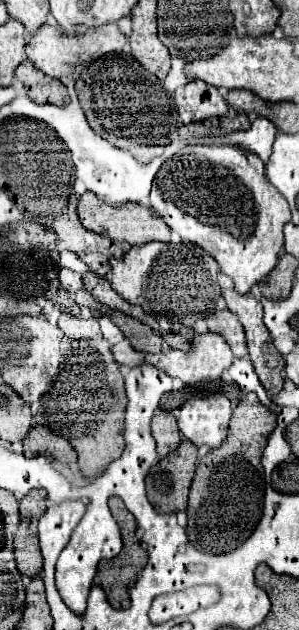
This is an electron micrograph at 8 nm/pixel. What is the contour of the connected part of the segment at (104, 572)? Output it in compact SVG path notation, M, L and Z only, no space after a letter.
M117 496L109 498L109 508L111 508L111 514L113 514L113 518L117 520L117 524L119 524L119 528L121 528L121 534L123 534L123 550L121 550L121 554L119 554L117 558L99 562L99 566L97 566L97 578L99 578L101 588L103 588L105 594L107 594L109 604L111 604L113 608L127 608L127 606L129 606L129 594L127 594L127 590L129 590L129 586L137 580L139 570L147 564L147 552L139 546L139 540L135 538L135 518L133 518L133 514L125 508L123 500L117 498Z

